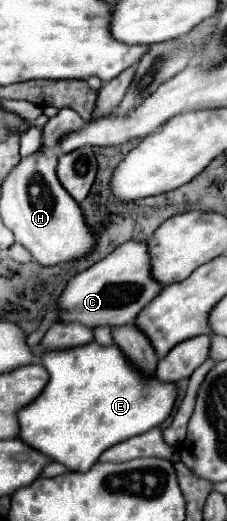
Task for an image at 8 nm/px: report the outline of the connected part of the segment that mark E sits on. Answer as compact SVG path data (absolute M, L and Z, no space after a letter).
M92 341L90 345L82 345L76 349L48 351L46 357L40 359L50 373L50 381L32 405L24 405L24 409L20 409L18 439L26 445L32 445L40 453L46 453L46 457L50 457L52 461L62 463L68 471L86 473L108 447L140 435L152 427L158 427L172 411L176 385L162 383L156 377L152 377L152 381L148 381L144 375L140 377L140 373L122 357L122 351L116 345L102 347Z

